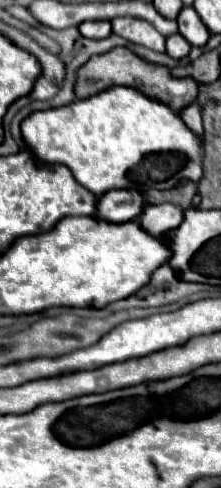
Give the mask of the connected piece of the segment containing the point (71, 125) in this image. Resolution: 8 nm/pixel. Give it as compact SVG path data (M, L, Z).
M112 87L94 97L72 101L66 107L34 111L22 121L20 129L26 149L38 163L66 165L72 171L74 179L98 197L112 189L172 189L180 179L190 179L194 183L202 179L202 147L198 137L182 123L180 115L174 113L170 107L152 101L130 87Z

